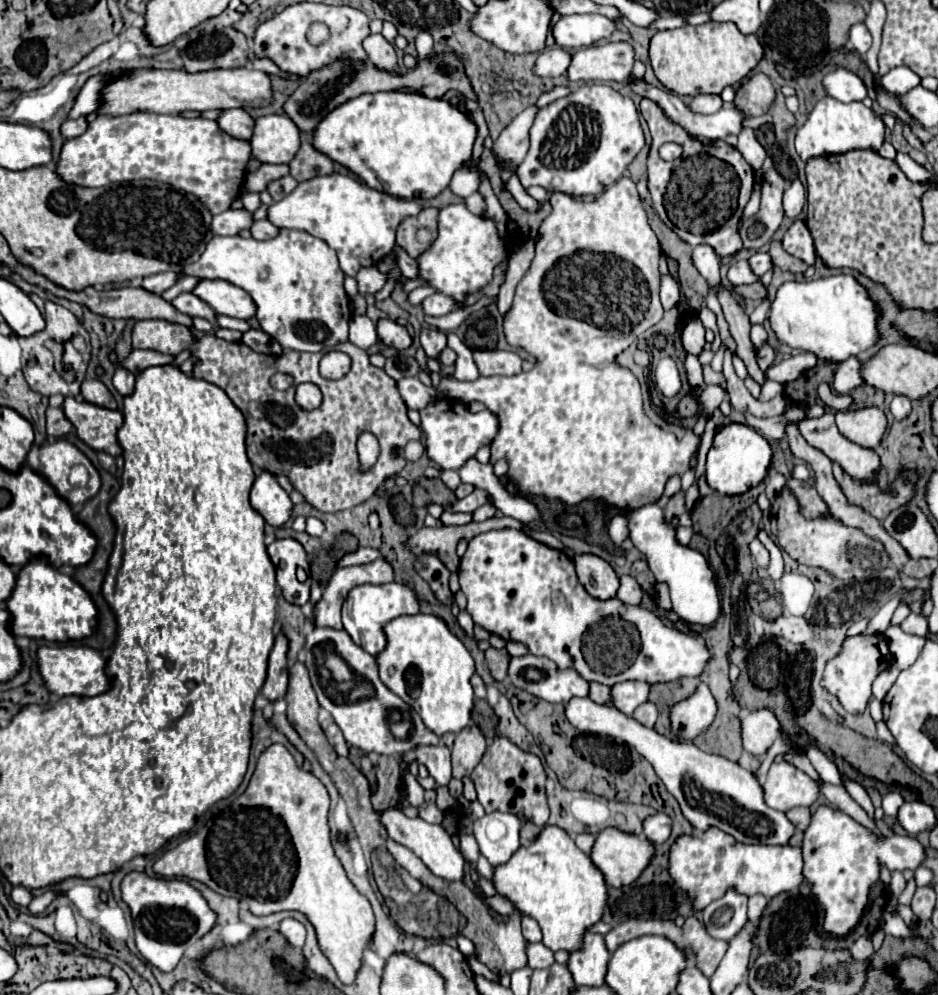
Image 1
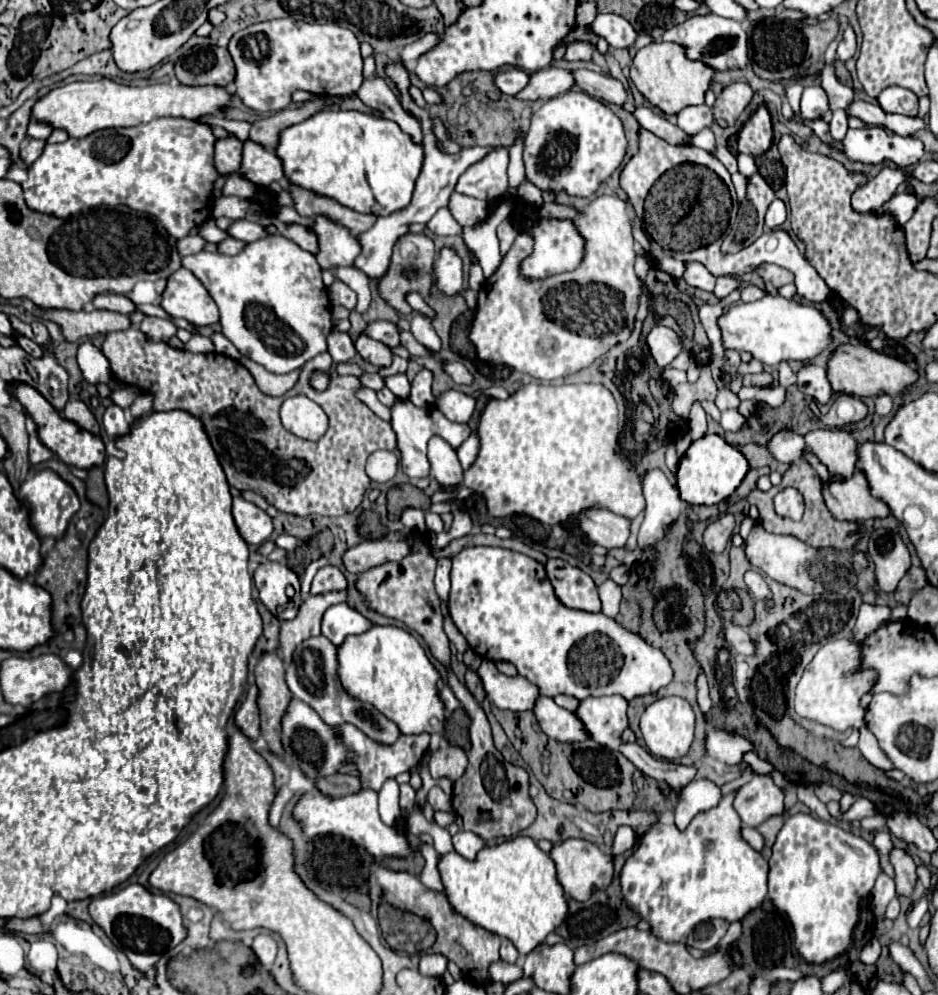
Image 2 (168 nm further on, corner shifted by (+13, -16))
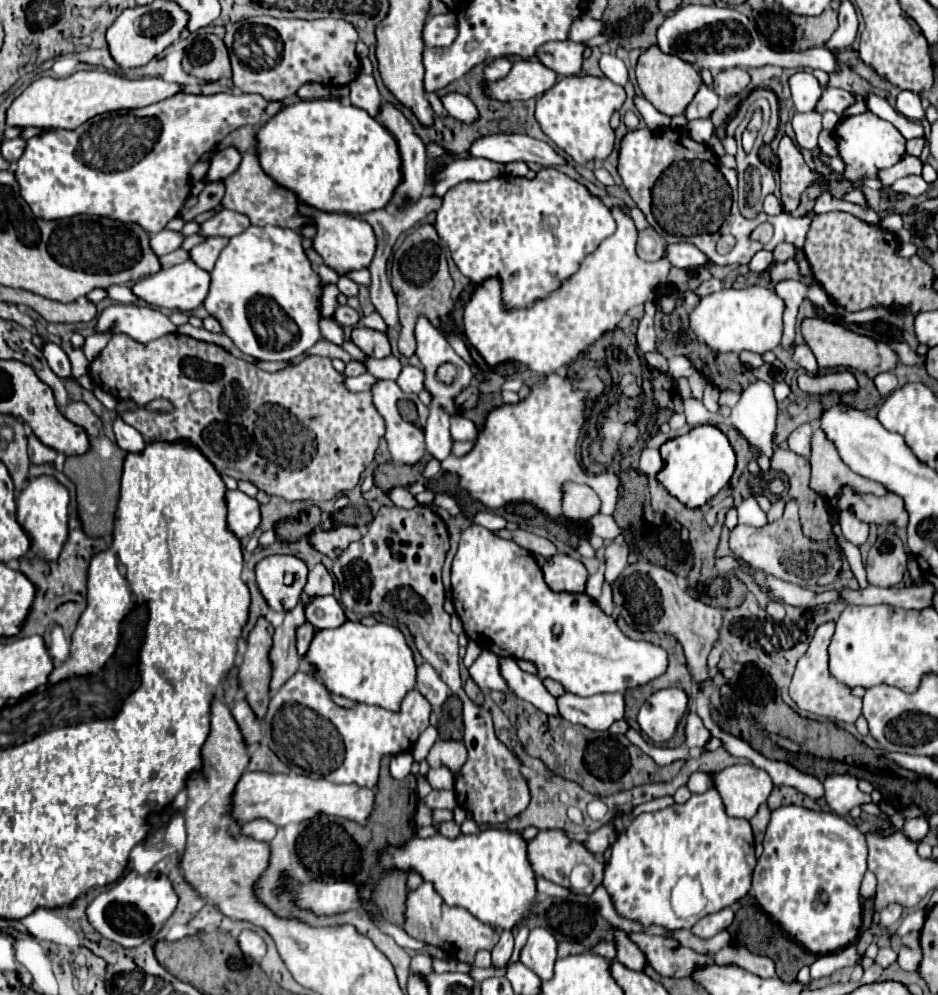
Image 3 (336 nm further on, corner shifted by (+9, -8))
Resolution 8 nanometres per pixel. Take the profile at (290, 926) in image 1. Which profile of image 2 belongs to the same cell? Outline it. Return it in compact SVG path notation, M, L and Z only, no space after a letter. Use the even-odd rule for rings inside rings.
M261 934L253 940L253 952L257 954L259 962L265 966L265 968L271 968L271 964L275 962L275 956L277 956L277 942L267 936L267 934Z

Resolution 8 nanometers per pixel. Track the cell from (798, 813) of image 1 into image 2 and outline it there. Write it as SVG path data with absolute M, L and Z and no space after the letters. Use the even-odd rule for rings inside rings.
M773 816L757 828L763 834L767 848L771 848L771 844L775 844L775 836L779 834L779 828L783 828L783 820L785 820L785 816Z

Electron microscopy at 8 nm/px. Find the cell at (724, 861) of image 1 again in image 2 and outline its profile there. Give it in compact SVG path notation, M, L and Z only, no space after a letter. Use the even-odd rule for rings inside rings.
M737 790L725 794L719 806L695 816L693 822L683 832L679 832L675 824L661 824L661 822L653 824L639 838L641 844L635 850L635 854L625 862L621 870L623 896L629 908L639 912L643 920L651 924L653 934L659 936L661 940L685 942L689 936L687 932L691 932L693 926L709 918L723 918L727 922L743 920L751 910L759 908L767 898L769 862L757 850L753 850L739 834L741 820L733 808L735 792Z

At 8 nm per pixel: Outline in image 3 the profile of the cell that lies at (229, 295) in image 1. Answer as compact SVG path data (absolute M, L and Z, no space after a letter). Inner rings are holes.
M191 260L177 264L177 266L171 266L167 270L159 270L155 276L143 278L131 286L131 292L137 298L145 300L147 304L153 304L159 308L169 308L169 310L177 308L181 312L189 312L189 310L199 308L207 296L207 290L209 290L209 274L205 270L201 270L197 264L193 264Z

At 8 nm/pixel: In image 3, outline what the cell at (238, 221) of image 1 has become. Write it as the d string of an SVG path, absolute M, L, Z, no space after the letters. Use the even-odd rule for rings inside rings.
M163 230L159 234L155 234L151 238L151 248L155 248L157 256L165 256L173 250L177 250L183 242L183 234L181 232L171 232L171 230Z

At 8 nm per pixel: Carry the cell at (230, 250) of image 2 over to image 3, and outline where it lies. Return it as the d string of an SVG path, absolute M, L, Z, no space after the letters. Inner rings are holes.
M215 236L215 238L207 238L205 242L193 246L189 250L189 260L193 260L199 268L211 272L211 268L215 266L215 260L219 258L221 250L227 246L227 238L221 238L221 236Z

